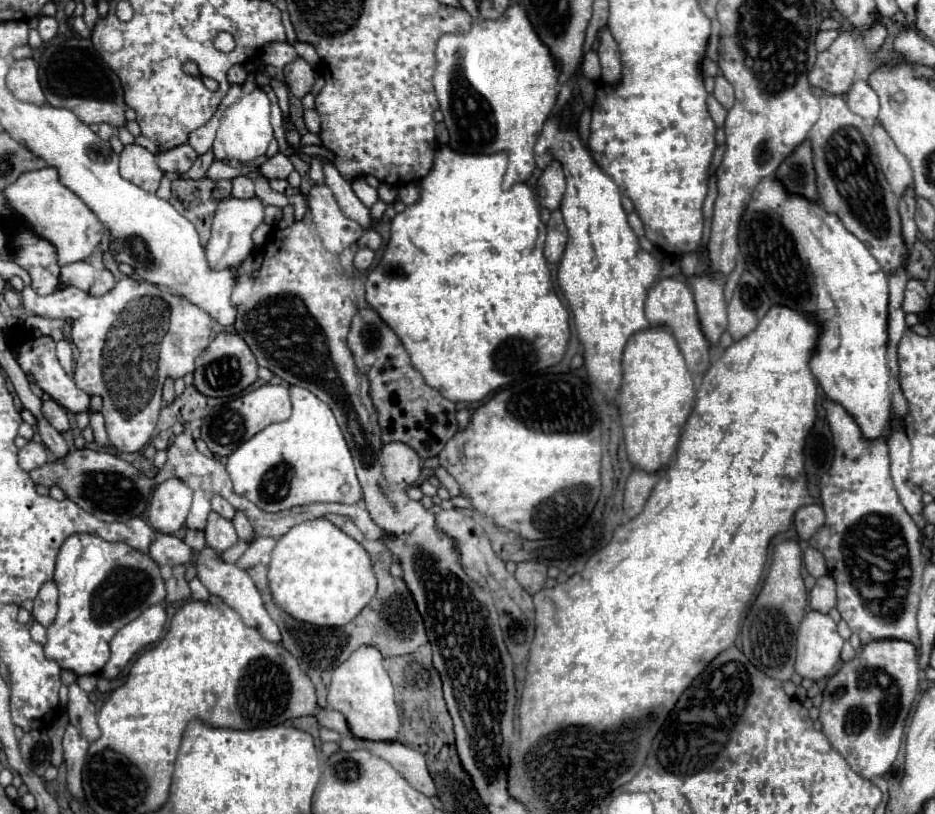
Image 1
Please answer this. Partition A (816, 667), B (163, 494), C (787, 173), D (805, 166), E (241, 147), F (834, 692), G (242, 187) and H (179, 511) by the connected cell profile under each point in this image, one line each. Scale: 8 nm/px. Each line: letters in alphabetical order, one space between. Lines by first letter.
A
B H
C D
E
F
G

